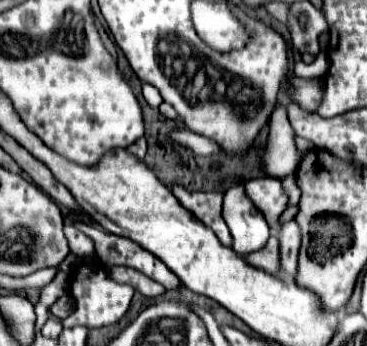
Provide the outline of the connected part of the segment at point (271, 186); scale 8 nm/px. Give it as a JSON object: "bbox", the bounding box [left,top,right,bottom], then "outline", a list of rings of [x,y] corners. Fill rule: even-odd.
{"bbox":[245,178,289,232],"outline":[[[253,178],[245,184],[245,194],[263,212],[271,230],[279,232],[279,218],[289,204],[289,196],[277,178]]]}

